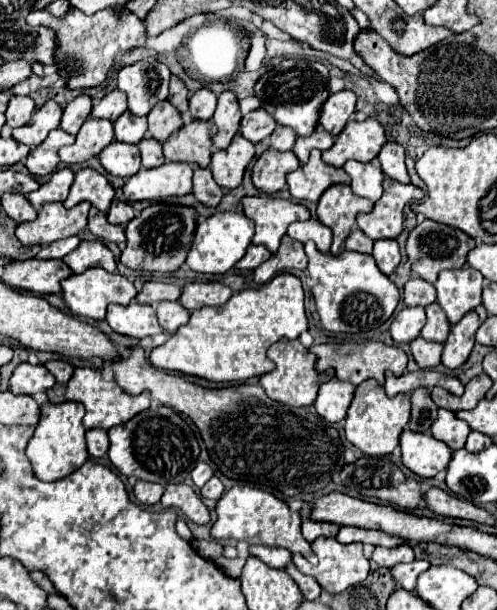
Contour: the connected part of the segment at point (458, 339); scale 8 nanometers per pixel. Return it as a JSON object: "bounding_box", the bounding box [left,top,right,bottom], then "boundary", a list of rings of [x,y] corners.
{"bounding_box":[442,311,480,369],"boundary":[[[474,311],[464,315],[460,323],[450,327],[450,335],[444,343],[444,353],[442,353],[442,365],[446,369],[458,369],[460,365],[466,363],[472,347],[474,347],[474,333],[480,327],[480,319]]]}

